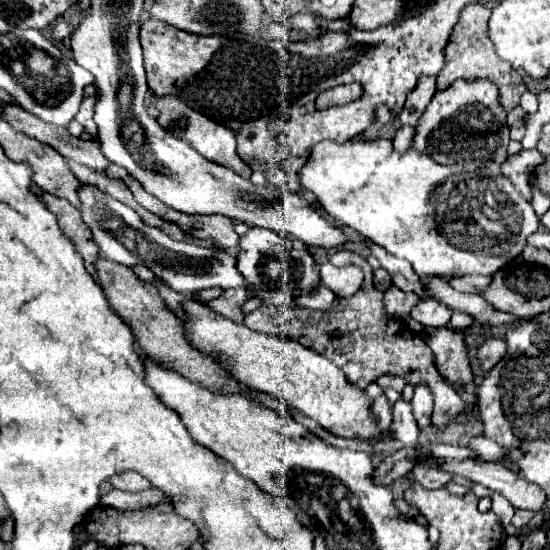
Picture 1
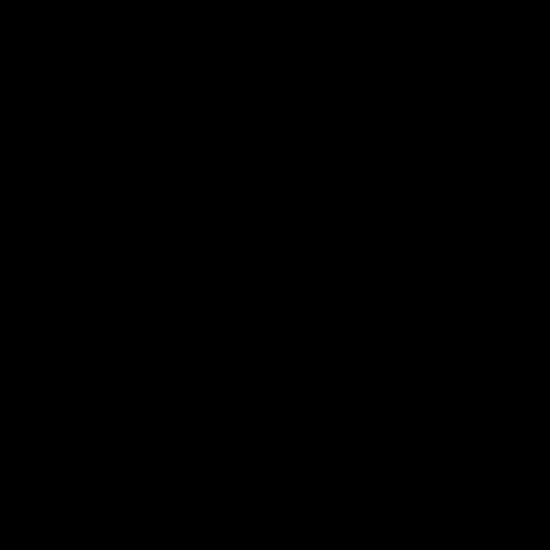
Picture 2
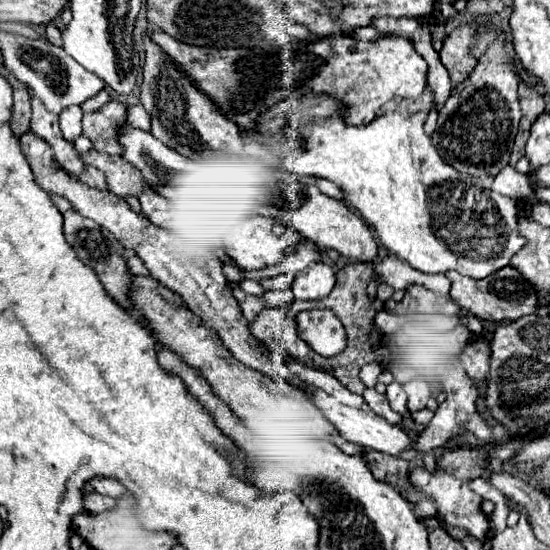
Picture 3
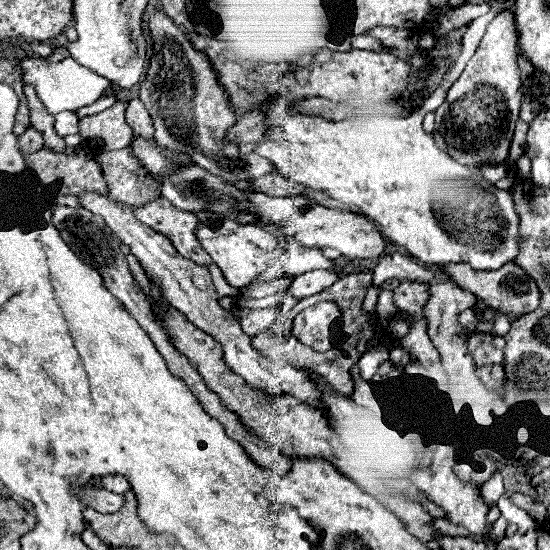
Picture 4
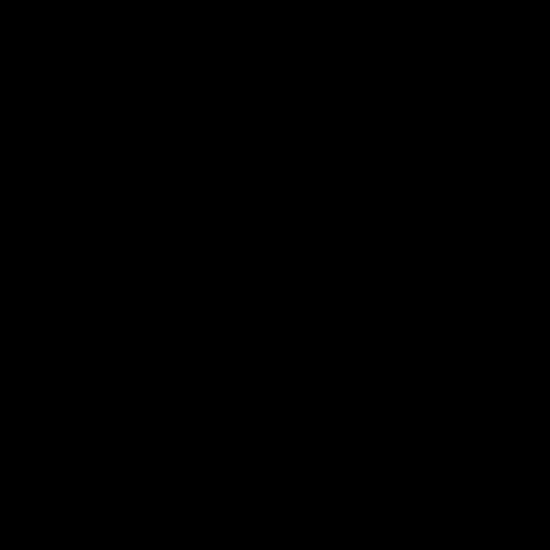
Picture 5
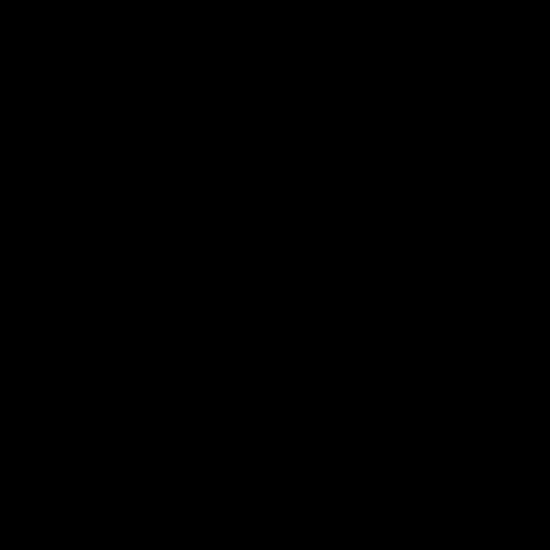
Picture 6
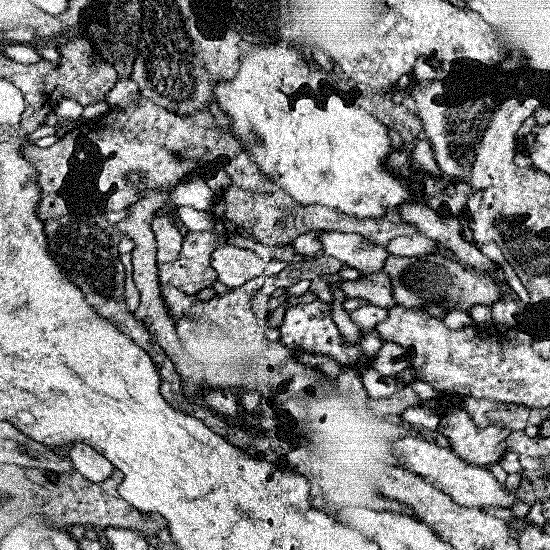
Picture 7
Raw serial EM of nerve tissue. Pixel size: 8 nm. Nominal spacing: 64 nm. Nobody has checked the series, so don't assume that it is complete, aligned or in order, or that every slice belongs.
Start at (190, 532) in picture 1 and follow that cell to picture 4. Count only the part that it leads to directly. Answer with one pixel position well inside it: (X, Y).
(125, 528)

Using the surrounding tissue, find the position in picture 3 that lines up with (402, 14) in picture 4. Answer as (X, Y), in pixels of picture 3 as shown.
(416, 10)

